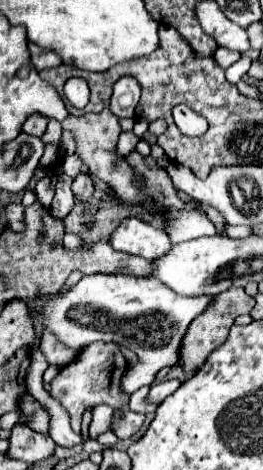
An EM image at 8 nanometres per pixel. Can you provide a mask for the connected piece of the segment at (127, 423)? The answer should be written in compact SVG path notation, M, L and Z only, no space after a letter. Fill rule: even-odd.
M99 341L99 343L93 343L93 345L85 347L73 363L65 365L57 373L57 377L51 381L49 395L65 407L65 411L71 417L71 429L75 433L81 433L81 415L83 415L83 411L87 407L95 407L99 403L107 403L113 409L123 409L125 419L113 423L110 427L118 439L129 439L131 435L135 435L139 431L145 415L131 411L129 405L127 405L129 397L121 389L121 375L125 373L125 369L127 369L127 361L125 361L123 353L117 349L117 345Z

